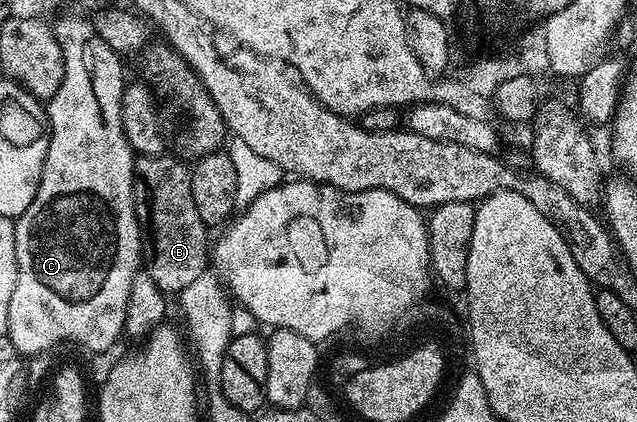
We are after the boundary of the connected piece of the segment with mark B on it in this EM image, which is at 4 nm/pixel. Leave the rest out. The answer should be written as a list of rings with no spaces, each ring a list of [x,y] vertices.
[[[158,155],[155,157],[138,156],[133,162],[133,206],[137,212],[137,221],[141,224],[143,234],[143,269],[149,278],[166,295],[180,295],[195,279],[206,276],[211,265],[210,230],[199,219],[195,207],[195,198],[191,195],[191,169],[184,160],[176,156]]]

